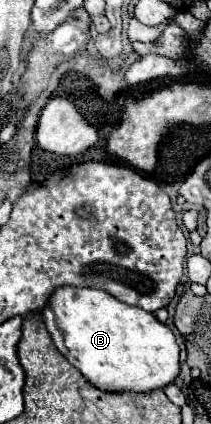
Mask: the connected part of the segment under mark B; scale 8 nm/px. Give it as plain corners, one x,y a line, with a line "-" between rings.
61,287
51,295
49,305
41,311
43,321
53,337
55,347
63,357
97,389
107,393
149,393
153,389
165,389
175,381
181,371
179,365
179,345
173,331
159,323
153,313
147,313
141,307
121,305
115,297
101,289
77,289

